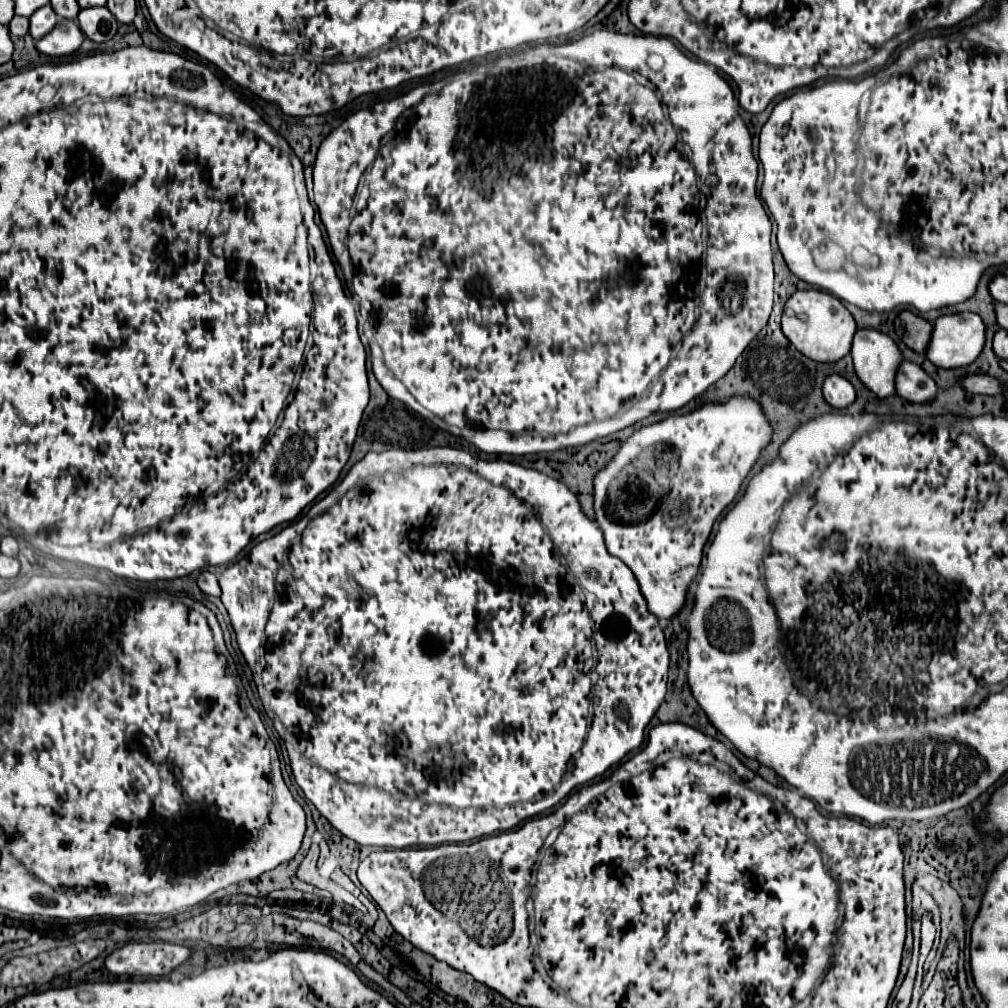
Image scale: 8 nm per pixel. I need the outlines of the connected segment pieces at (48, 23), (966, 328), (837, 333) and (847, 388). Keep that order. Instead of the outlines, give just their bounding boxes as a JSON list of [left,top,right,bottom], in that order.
[[29,5,57,41],[925,313,985,369],[781,289,855,363],[823,373,855,409]]

